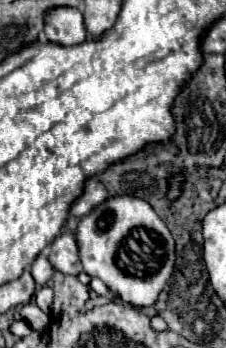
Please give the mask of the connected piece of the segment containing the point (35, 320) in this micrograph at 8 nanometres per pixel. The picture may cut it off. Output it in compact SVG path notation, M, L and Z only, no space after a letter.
M26 304L22 308L22 318L34 328L34 330L44 330L50 324L50 316L42 312L36 304Z

